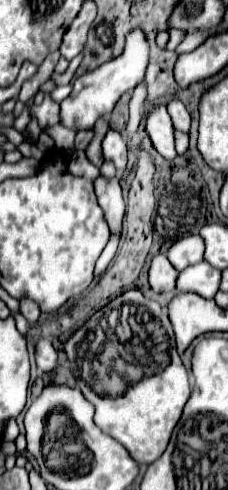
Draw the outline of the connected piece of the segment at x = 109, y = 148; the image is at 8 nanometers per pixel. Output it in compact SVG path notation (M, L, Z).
M109 129L109 133L103 139L103 157L105 159L113 159L113 163L115 163L115 167L117 167L119 173L127 165L127 147L125 147L125 141L113 129Z

